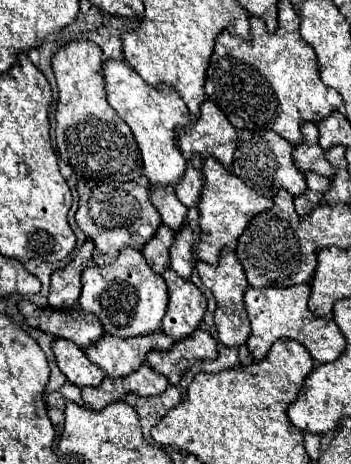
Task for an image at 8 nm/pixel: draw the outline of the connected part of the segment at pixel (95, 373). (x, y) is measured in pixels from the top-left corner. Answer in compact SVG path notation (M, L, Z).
M55 338L55 342L51 344L51 350L55 354L55 360L61 372L75 386L79 388L97 386L105 378L105 372L101 372L101 368L93 364L77 344L65 338Z

